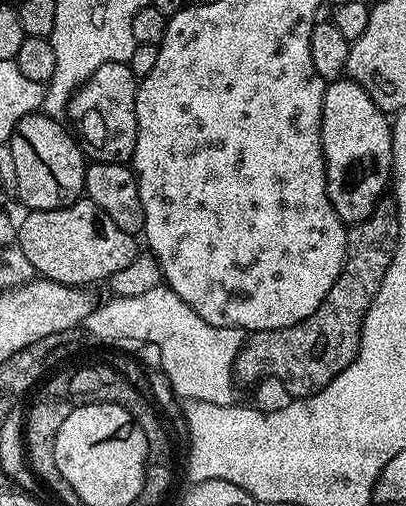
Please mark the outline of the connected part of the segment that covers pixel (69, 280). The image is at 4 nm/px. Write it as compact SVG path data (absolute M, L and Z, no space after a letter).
M81 198L58 210L29 211L27 215L18 224L18 246L37 277L59 284L92 286L88 284L107 282L138 255L134 237L117 226L93 200Z

